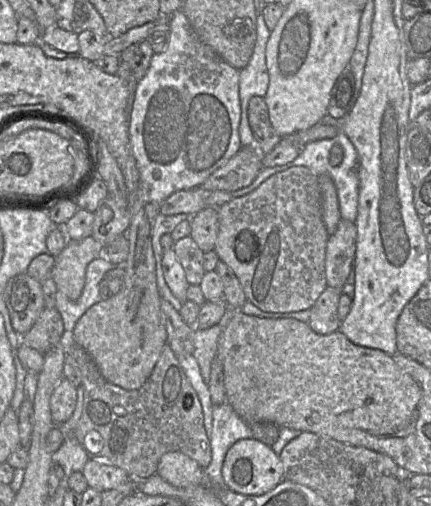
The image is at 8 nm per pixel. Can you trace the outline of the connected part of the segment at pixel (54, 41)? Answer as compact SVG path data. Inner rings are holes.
M56 26L42 30L36 44L47 56L55 59L79 56L78 34Z

